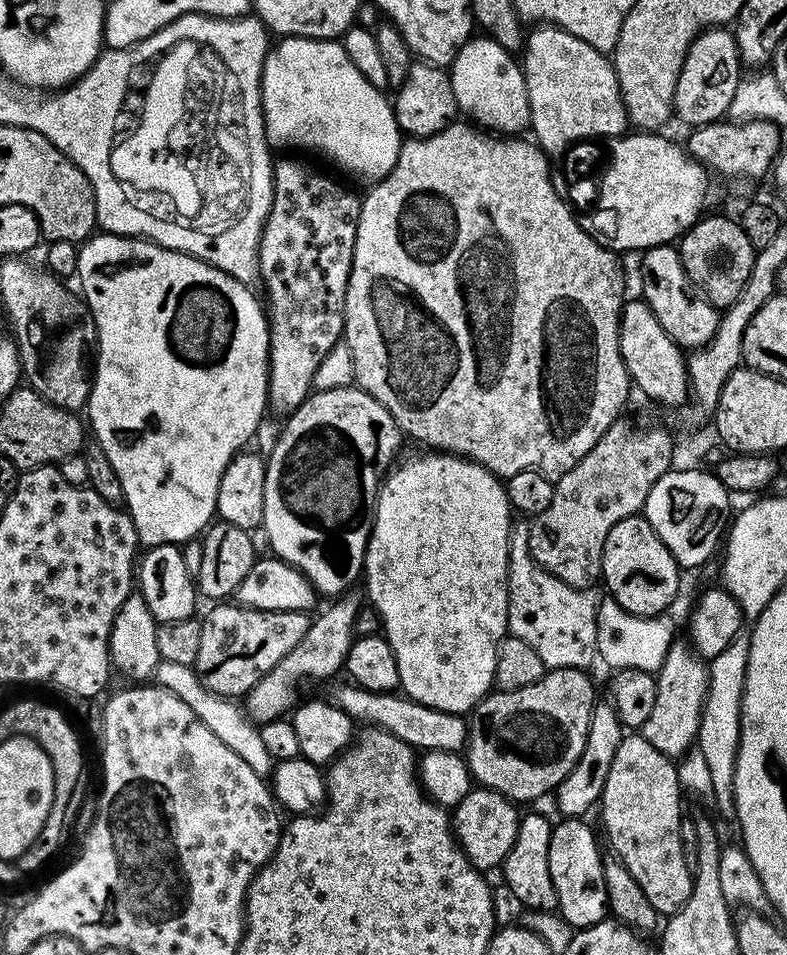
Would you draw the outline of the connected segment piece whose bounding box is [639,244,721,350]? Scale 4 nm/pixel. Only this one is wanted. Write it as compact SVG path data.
M659 244L647 249L640 258L640 288L644 291L642 299L645 304L650 306L654 318L658 318L662 330L666 330L666 334L670 334L670 338L681 350L695 350L706 346L718 330L721 313L701 292L696 291L696 285L693 284L682 266L679 251L672 244Z

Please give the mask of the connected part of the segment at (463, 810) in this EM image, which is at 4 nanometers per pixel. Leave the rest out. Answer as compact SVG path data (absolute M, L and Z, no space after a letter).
M473 787L471 792L462 798L462 802L454 805L450 812L452 831L456 833L456 842L464 852L464 856L476 868L489 870L499 869L514 846L514 838L518 838L521 809L509 800L503 792L494 788Z

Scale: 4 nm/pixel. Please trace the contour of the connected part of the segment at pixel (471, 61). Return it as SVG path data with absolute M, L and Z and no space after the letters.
M470 38L452 59L450 75L457 109L481 129L496 134L520 134L529 127L530 110L524 81L524 69L514 61L513 53L487 38Z

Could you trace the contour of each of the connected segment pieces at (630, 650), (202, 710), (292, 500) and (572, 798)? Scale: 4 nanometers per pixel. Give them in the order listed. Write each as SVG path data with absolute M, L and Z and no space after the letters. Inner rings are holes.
M604 598L599 601L597 610L597 646L596 655L600 660L604 659L606 663L612 667L612 670L622 668L637 668L643 672L649 671L650 665L647 664L648 656L652 656L651 667L659 669L663 665L663 660L666 658L668 647L674 641L677 635L676 628L672 625L671 615L661 614L658 616L635 616L626 610L622 610L622 606L618 606L618 602L611 598Z
M164 660L159 662L154 678L159 687L164 687L171 693L177 694L178 698L182 698L186 702L186 706L198 715L198 718L202 719L202 722L214 732L215 736L222 739L222 742L225 742L226 746L234 750L244 762L249 763L254 768L255 773L262 777L267 777L271 773L274 761L267 753L266 746L263 745L259 729L248 720L243 709L241 707L239 709L235 705L237 703L231 697L216 696L213 692L206 690L201 686L193 667L188 668L176 662Z
M349 386L346 388L325 388L316 390L303 400L299 406L283 421L280 436L276 439L274 450L267 453L266 463L266 498L264 499L264 522L262 532L268 535L268 544L272 547L271 555L278 560L285 560L306 577L321 597L339 598L349 591L352 583L361 579L364 570L364 555L368 545L368 535L372 532L372 517L376 515L376 496L380 492L380 482L389 471L390 465L397 459L396 451L400 448L402 433L394 422L394 418L370 394L361 388Z
M600 702L592 710L590 730L586 734L586 746L578 758L578 762L566 774L564 781L554 790L556 804L560 807L560 816L564 818L584 818L588 811L595 809L600 803L600 795L604 793L606 777L610 774L610 766L614 763L614 754L624 741L626 729L620 723L618 714L611 703Z

